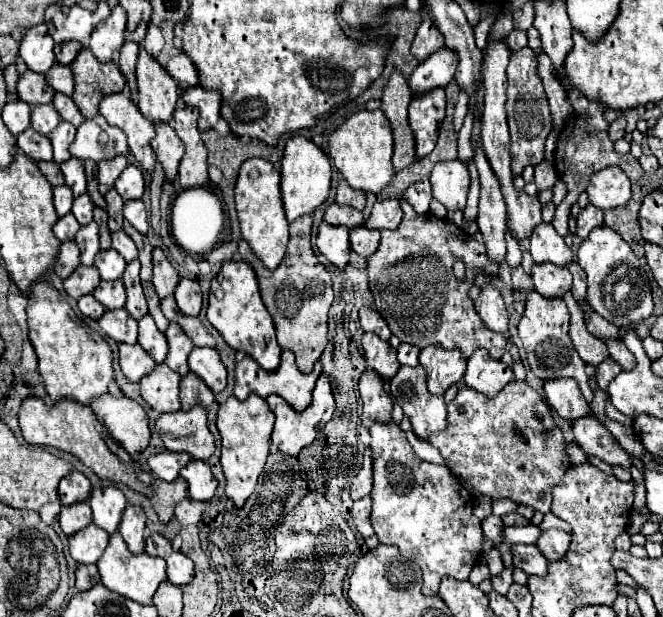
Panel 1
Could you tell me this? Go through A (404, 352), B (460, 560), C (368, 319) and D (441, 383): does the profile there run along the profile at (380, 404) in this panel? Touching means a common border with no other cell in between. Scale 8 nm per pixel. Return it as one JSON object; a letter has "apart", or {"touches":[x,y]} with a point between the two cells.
{"A":"apart","B":{"touches":[380,421]},"C":"apart","D":"apart"}

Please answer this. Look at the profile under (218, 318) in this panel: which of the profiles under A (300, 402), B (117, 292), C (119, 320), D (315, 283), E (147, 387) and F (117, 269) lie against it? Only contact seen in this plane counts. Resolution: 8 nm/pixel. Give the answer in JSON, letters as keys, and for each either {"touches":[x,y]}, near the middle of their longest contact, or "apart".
{"A":{"touches":[264,368]},"B":"apart","C":"apart","D":{"touches":[263,302]},"E":"apart","F":"apart"}

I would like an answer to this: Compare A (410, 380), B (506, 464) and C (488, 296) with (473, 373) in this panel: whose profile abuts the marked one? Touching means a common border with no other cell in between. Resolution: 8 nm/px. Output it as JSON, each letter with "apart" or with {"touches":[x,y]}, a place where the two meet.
{"A":"apart","B":{"touches":[483,392]},"C":"apart"}

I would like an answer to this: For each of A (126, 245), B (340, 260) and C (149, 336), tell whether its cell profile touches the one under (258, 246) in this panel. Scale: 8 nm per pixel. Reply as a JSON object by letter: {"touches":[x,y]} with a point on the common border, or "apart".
{"A":"apart","B":"apart","C":"apart"}

